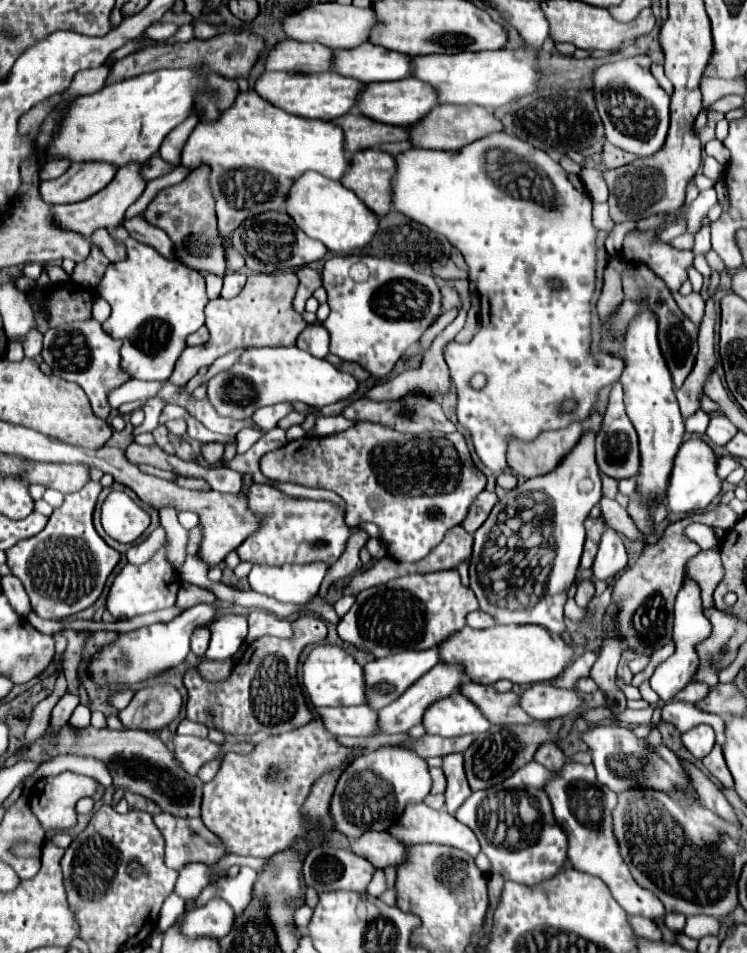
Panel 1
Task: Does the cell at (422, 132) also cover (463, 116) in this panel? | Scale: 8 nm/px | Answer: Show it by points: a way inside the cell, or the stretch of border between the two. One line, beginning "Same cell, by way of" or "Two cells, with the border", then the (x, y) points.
Same cell, by way of (446, 129)

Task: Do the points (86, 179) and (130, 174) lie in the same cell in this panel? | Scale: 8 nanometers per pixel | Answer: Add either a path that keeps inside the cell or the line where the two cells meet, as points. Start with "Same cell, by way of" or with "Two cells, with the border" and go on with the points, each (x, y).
Two cells, with the border (52, 206), (78, 203), (91, 195), (95, 195), (95, 193), (98, 193), (111, 183), (117, 174), (118, 168)

